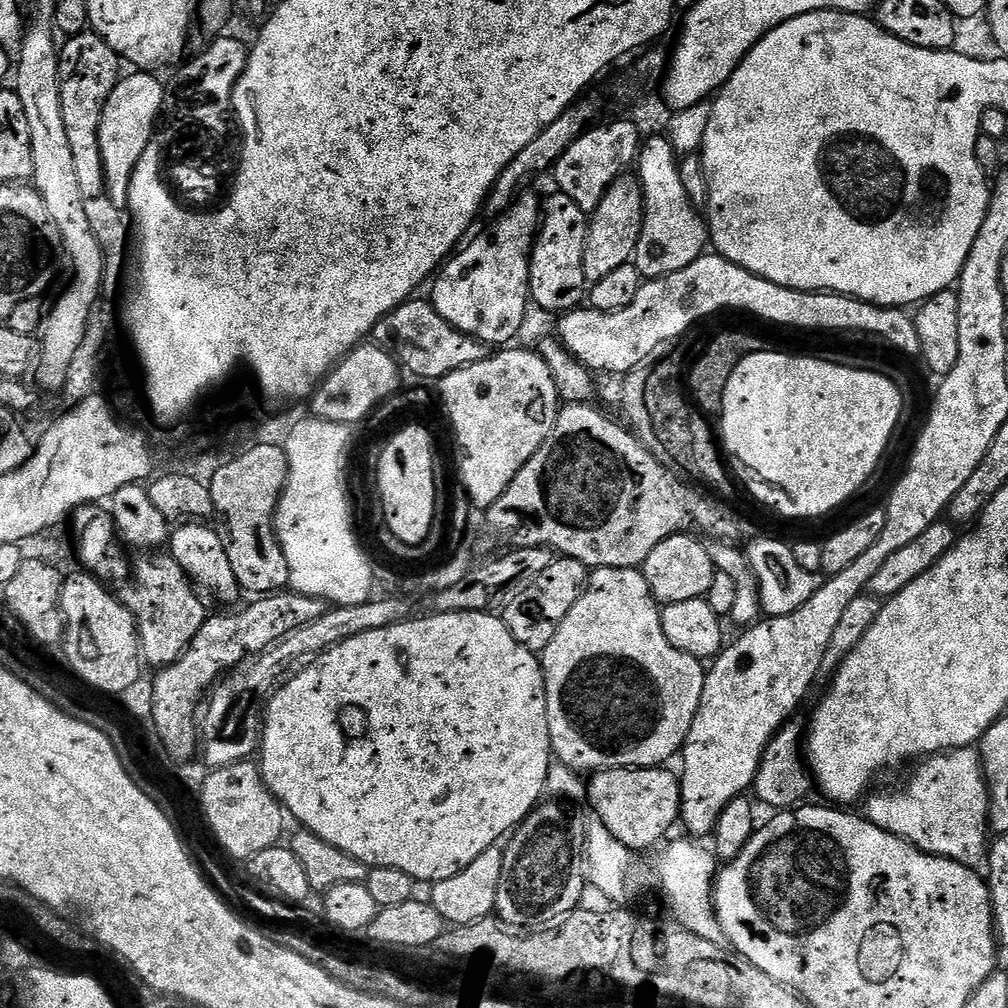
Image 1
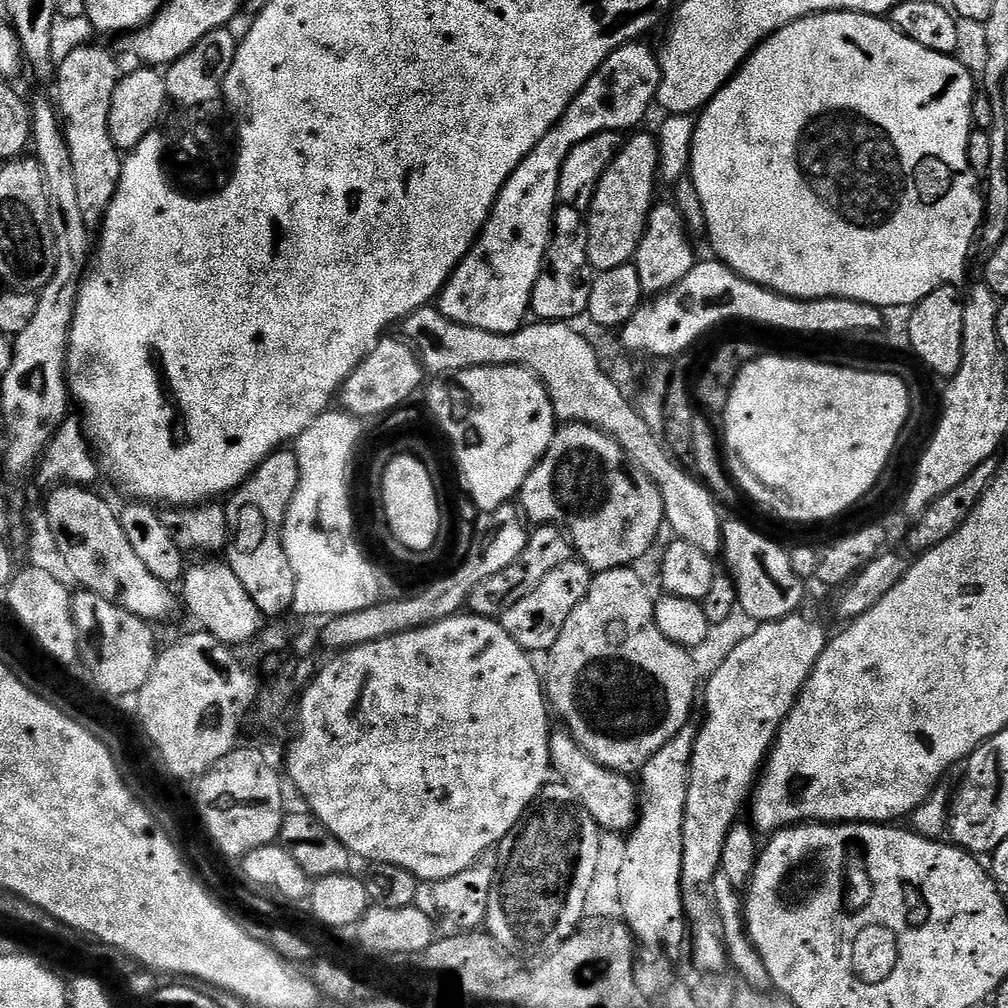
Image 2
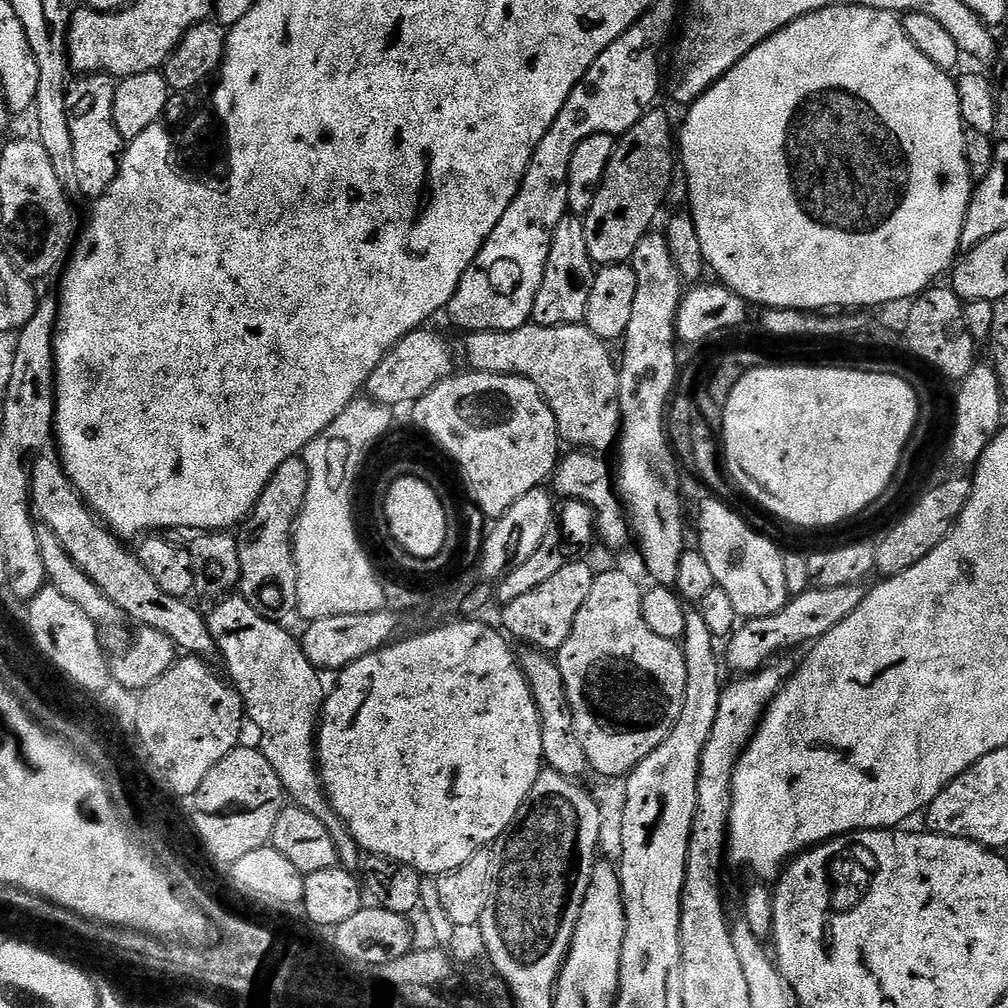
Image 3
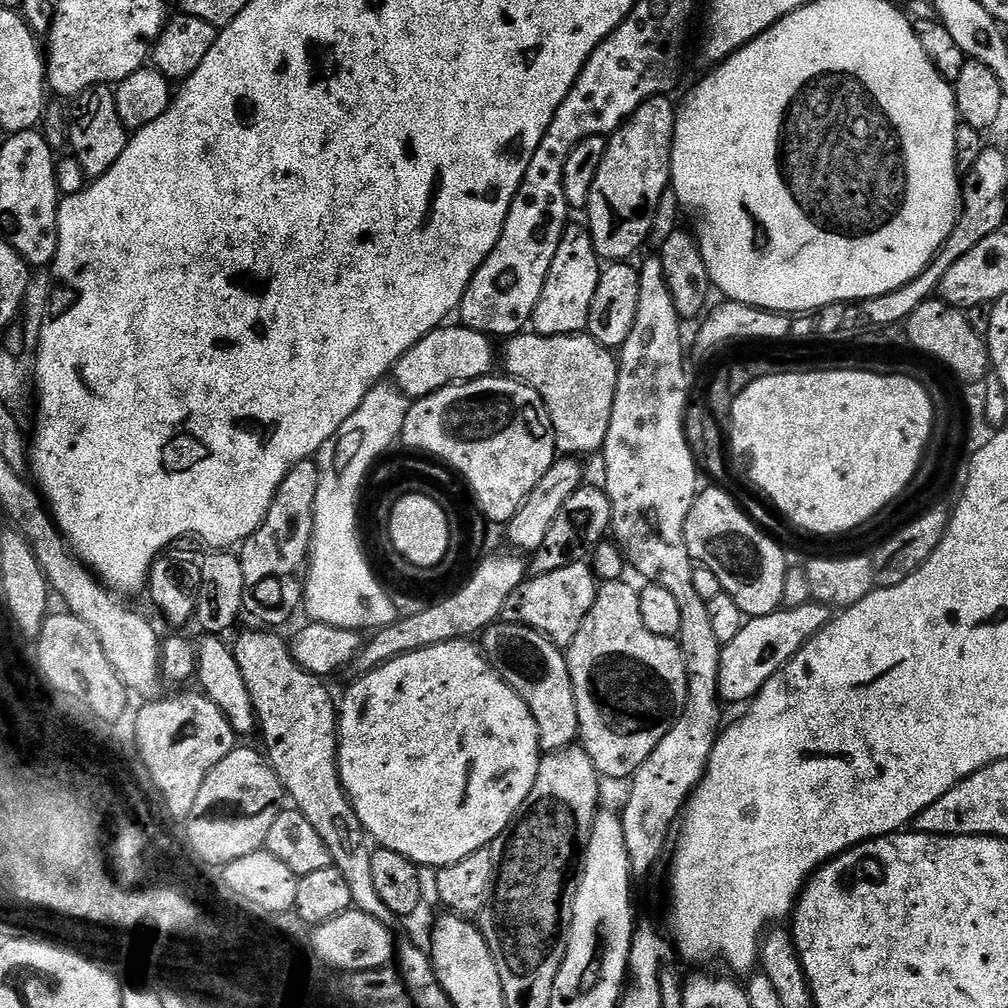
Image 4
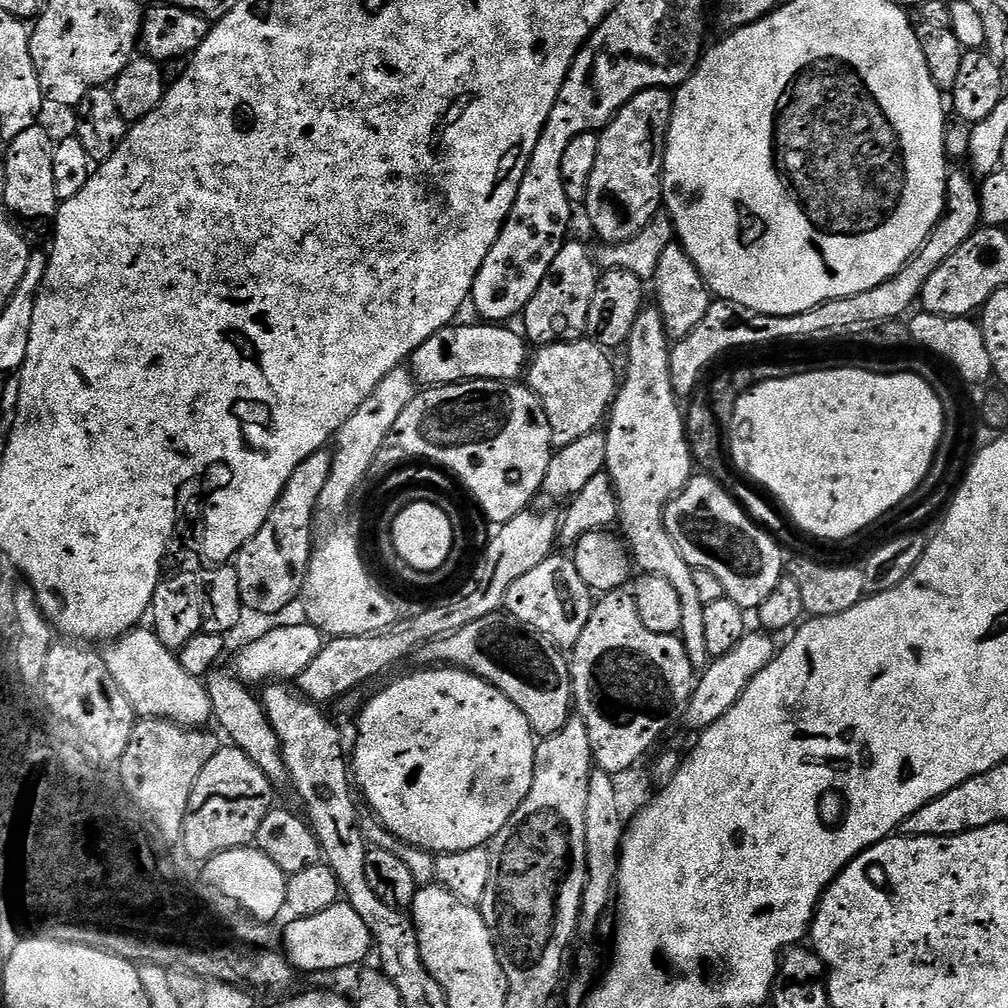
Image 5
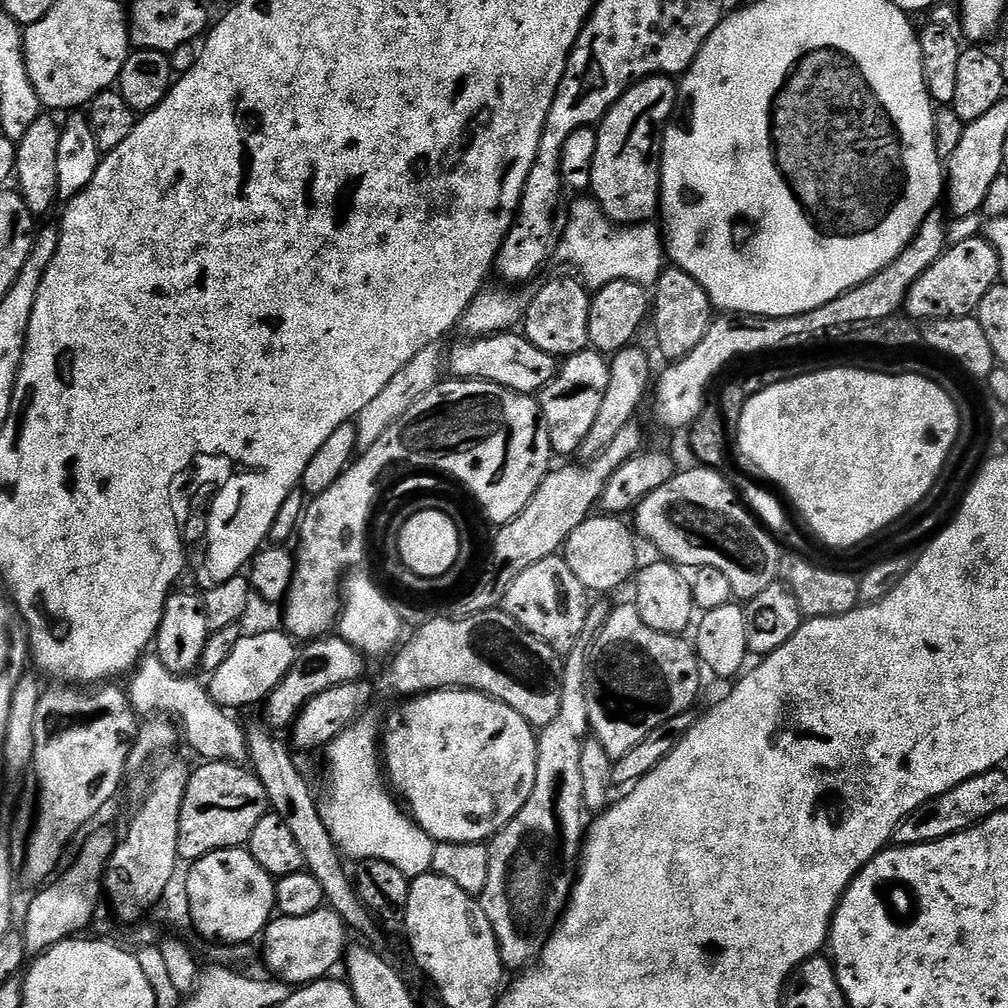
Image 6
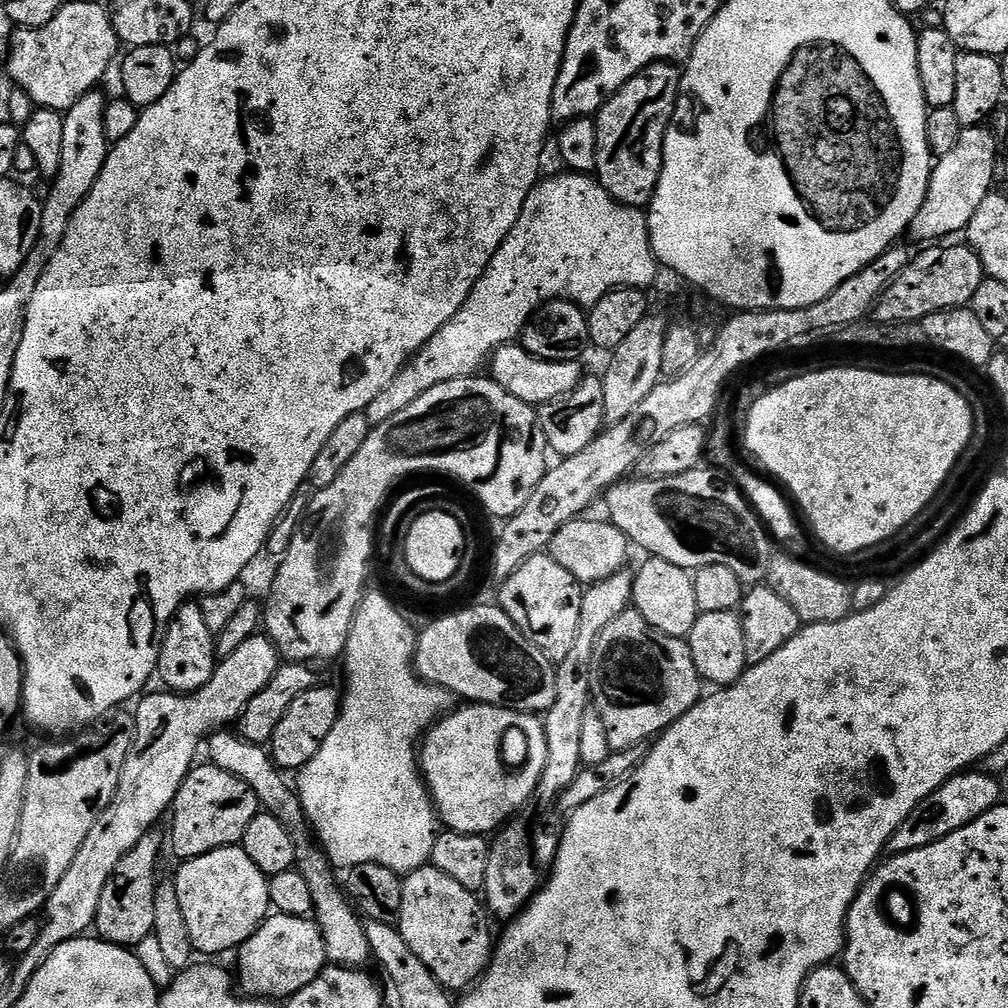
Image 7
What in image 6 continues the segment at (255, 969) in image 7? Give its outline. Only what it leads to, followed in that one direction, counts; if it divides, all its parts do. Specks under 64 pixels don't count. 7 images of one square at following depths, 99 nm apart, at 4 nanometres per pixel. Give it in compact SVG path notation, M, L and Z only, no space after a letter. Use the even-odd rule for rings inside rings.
M325 906L314 914L302 914L302 918L277 915L262 933L264 940L264 964L273 977L285 984L303 986L314 980L323 980L332 967L339 965L349 947L350 929L337 912Z

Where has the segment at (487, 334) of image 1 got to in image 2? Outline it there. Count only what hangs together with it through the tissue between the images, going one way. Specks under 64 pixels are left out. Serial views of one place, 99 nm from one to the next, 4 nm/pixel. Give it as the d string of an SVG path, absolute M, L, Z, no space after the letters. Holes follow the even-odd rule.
M648 42L624 44L611 52L606 62L598 66L595 74L586 81L580 93L570 102L564 117L541 138L538 146L530 150L530 154L526 154L526 158L522 158L514 174L508 176L508 181L502 186L496 205L492 207L492 213L488 216L480 235L476 237L475 244L466 254L466 258L453 270L451 278L444 283L444 288L440 291L438 307L446 318L462 326L486 330L490 334L510 334L524 327L530 316L532 291L544 265L548 244L552 241L552 223L560 204L558 178L562 174L562 162L566 162L566 154L570 154L570 150L574 150L578 142L586 142L586 138L599 132L624 134L635 129L640 126L635 124L643 122L648 107L653 107L660 85L660 62L654 48L652 52L651 46L644 43Z

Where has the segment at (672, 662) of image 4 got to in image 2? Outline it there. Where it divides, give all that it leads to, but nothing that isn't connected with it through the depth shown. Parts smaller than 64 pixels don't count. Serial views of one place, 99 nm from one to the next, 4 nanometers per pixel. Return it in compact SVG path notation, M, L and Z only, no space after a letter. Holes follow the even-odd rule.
M635 567L615 568L614 570L606 570L605 572L595 573L590 582L590 590L586 594L586 598L582 598L582 602L578 602L578 606L574 606L574 610L570 614L570 618L566 618L566 626L562 626L562 634L558 634L558 642L554 642L551 652L547 653L548 660L548 676L546 672L546 699L550 705L551 711L561 716L563 727L578 742L578 746L582 746L582 750L589 752L594 759L602 766L614 768L617 772L625 774L635 773L643 768L644 763L654 754L658 754L658 750L662 750L662 746L666 746L666 742L670 742L670 738L674 738L674 734L678 734L678 730L689 727L692 716L692 703L698 700L698 684L696 688L696 664L692 661L693 653L687 648L678 646L674 642L670 642L670 638L666 638L662 634L662 630L658 630L658 622L654 618L654 610L656 609L656 600L650 589L644 585L642 577L636 573Z

